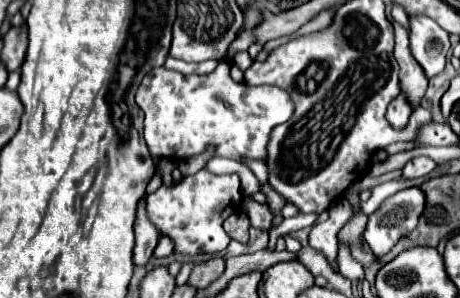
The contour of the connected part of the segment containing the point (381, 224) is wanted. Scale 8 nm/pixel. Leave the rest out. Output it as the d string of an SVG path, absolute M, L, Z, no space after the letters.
M406 188L386 198L380 208L368 216L364 240L374 256L384 256L392 246L416 228L424 210L424 192L420 188Z

